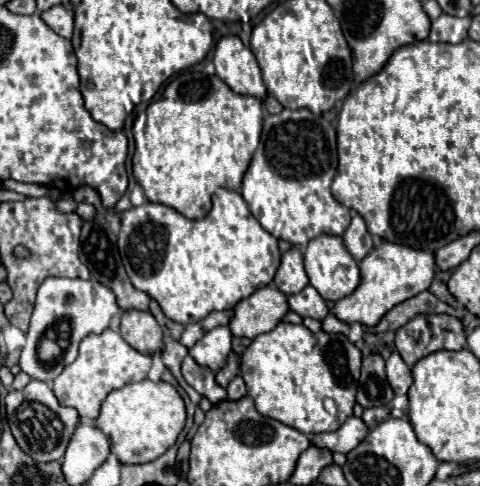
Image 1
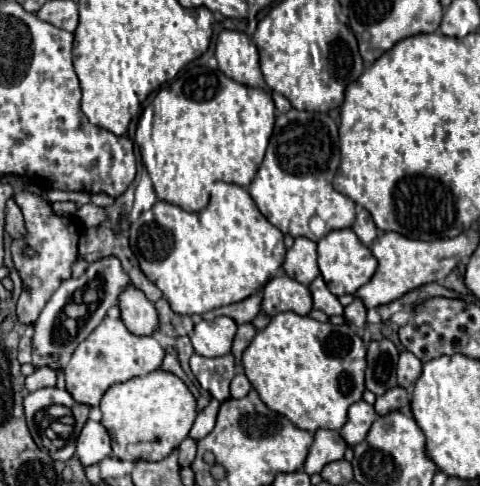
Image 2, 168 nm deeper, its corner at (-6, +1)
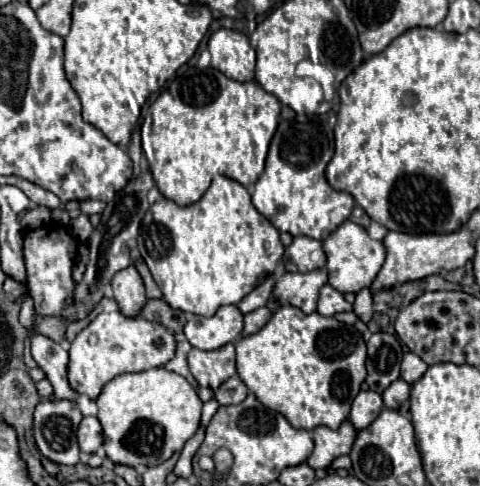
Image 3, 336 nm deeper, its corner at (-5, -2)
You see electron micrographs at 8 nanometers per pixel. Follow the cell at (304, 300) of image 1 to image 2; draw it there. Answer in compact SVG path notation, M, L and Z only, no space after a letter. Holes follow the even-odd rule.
M320 276L308 288L310 288L310 294L312 294L316 310L326 312L328 316L340 316L342 314L344 308L340 306L338 298L334 294L330 294L330 290L326 288L326 284L324 284L324 280Z

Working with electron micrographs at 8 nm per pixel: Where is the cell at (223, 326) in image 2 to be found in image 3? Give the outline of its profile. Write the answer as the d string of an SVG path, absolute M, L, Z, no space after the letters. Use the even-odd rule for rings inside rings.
M237 305L221 307L213 317L189 315L185 327L187 341L197 349L219 349L231 341L237 341L243 333L243 313Z

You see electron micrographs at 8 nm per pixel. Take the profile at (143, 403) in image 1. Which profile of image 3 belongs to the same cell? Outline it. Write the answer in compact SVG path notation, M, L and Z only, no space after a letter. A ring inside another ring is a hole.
M165 367L157 369L147 369L139 373L123 373L113 377L101 391L101 395L95 399L99 413L97 419L103 425L103 447L107 457L113 463L137 467L137 465L147 465L155 467L167 461L175 451L181 451L187 439L195 435L201 423L201 405L203 401L199 399L195 387L183 379L181 375L167 371Z

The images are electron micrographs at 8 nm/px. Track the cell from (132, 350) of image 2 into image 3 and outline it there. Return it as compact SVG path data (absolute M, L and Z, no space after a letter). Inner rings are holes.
M121 311L99 313L69 347L69 383L77 393L95 399L103 385L121 373L137 373L145 369L163 367L175 357L175 337L167 327L147 321L145 317L125 317Z

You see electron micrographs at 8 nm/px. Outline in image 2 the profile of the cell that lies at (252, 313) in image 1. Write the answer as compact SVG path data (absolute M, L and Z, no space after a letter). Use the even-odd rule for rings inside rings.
M278 274L264 286L260 308L260 312L268 318L274 318L278 312L294 312L306 316L312 310L310 290L308 286L288 278L286 274Z

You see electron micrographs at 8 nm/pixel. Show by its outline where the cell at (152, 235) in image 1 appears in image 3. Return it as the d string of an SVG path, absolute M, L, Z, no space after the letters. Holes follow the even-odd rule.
M215 175L207 193L187 207L181 207L165 197L153 203L141 223L137 243L141 257L149 265L153 279L163 293L163 299L173 309L195 315L213 315L223 305L237 305L257 287L259 281L277 269L277 263L285 251L279 239L279 231L253 207L247 189L225 175Z

